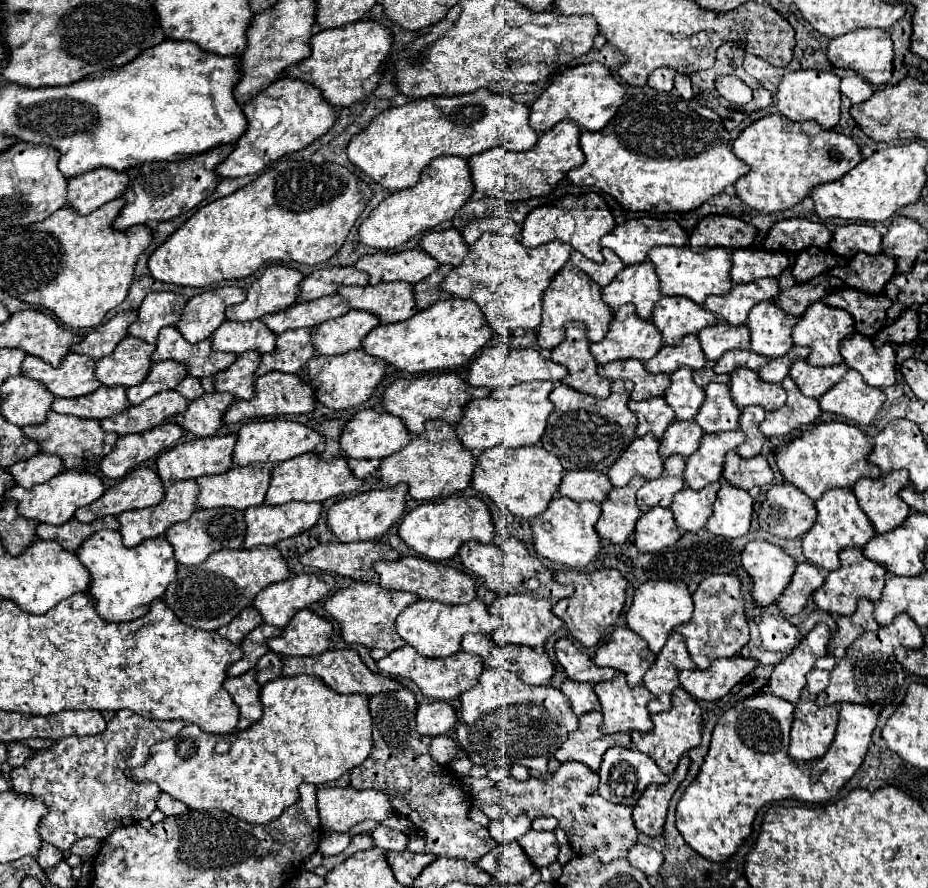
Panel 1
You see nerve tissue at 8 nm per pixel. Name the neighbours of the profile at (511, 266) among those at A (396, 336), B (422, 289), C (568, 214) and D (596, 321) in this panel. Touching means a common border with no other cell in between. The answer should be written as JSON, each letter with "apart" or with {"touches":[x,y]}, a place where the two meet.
{"A":{"touches":[480,309]},"B":{"touches":[442,281]},"C":{"touches":[545,244]},"D":{"touches":[544,292]}}

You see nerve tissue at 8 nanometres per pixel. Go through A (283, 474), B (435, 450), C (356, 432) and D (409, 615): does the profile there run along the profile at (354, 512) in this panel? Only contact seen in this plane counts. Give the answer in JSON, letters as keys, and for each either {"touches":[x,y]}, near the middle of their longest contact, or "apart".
{"A":{"touches":[344,495]},"B":{"touches":[405,484]},"C":"apart","D":"apart"}

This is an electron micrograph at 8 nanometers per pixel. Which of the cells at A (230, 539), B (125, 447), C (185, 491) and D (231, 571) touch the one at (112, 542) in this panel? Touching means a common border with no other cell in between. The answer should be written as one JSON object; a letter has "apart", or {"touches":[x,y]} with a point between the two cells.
{"A":{"touches":[172,549]},"B":"apart","C":{"touches":[139,543]},"D":{"touches":[170,582]}}

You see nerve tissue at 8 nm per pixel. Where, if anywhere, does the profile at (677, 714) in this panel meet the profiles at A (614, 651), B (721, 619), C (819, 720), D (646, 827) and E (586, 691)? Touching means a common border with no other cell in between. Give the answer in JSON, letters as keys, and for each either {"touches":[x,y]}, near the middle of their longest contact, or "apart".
{"A":"apart","B":"apart","C":"apart","D":{"touches":[678,763]},"E":"apart"}

